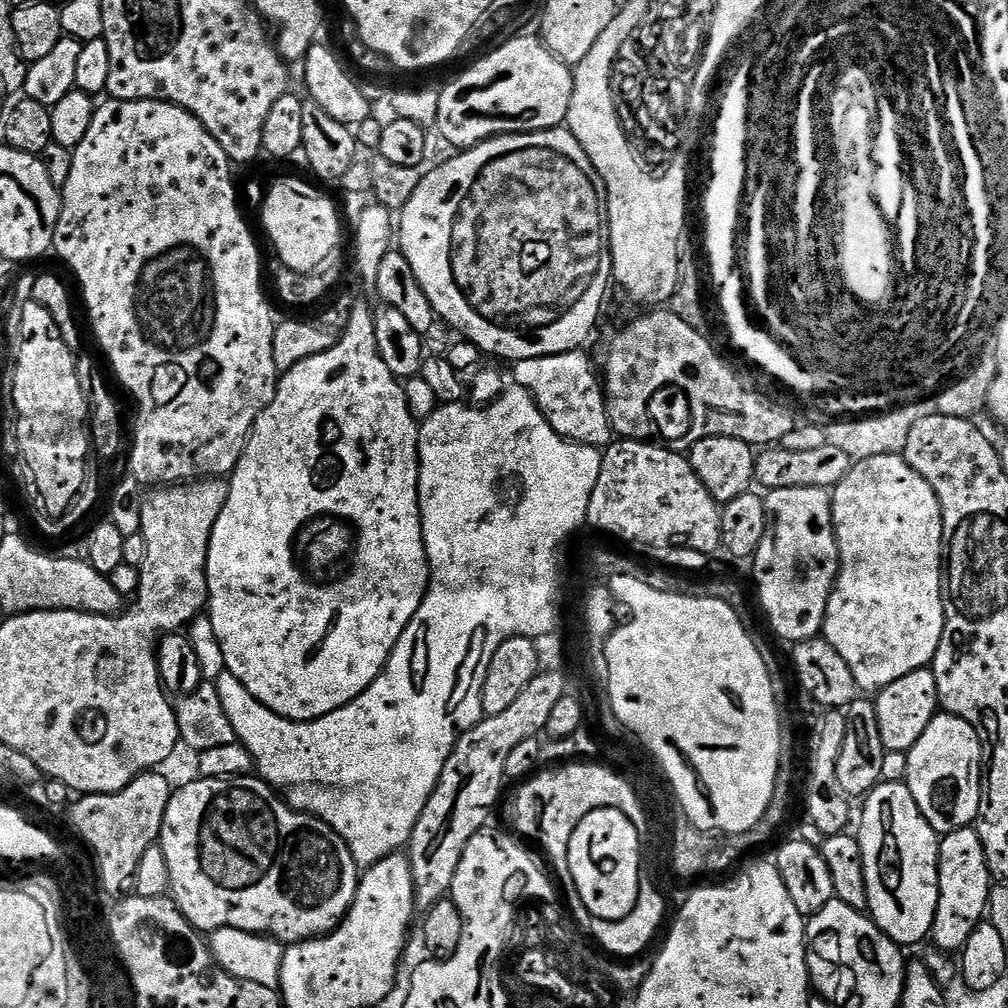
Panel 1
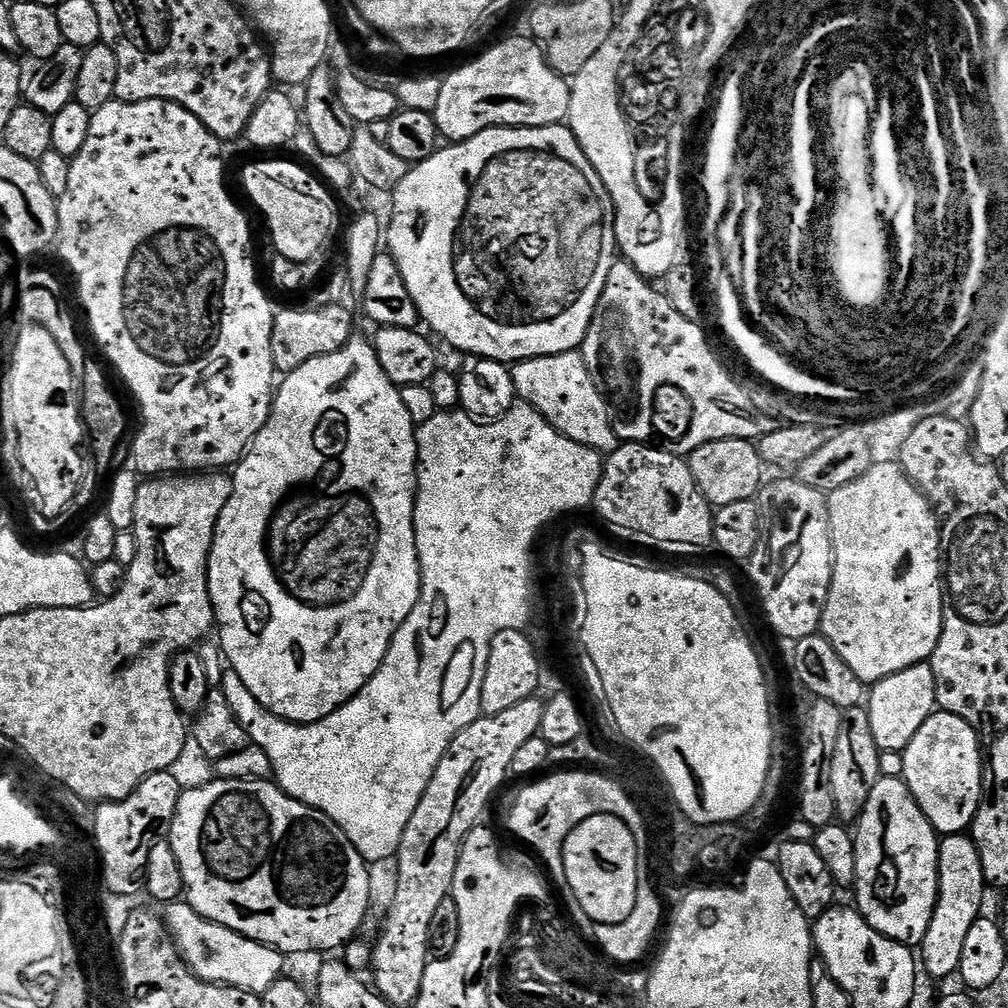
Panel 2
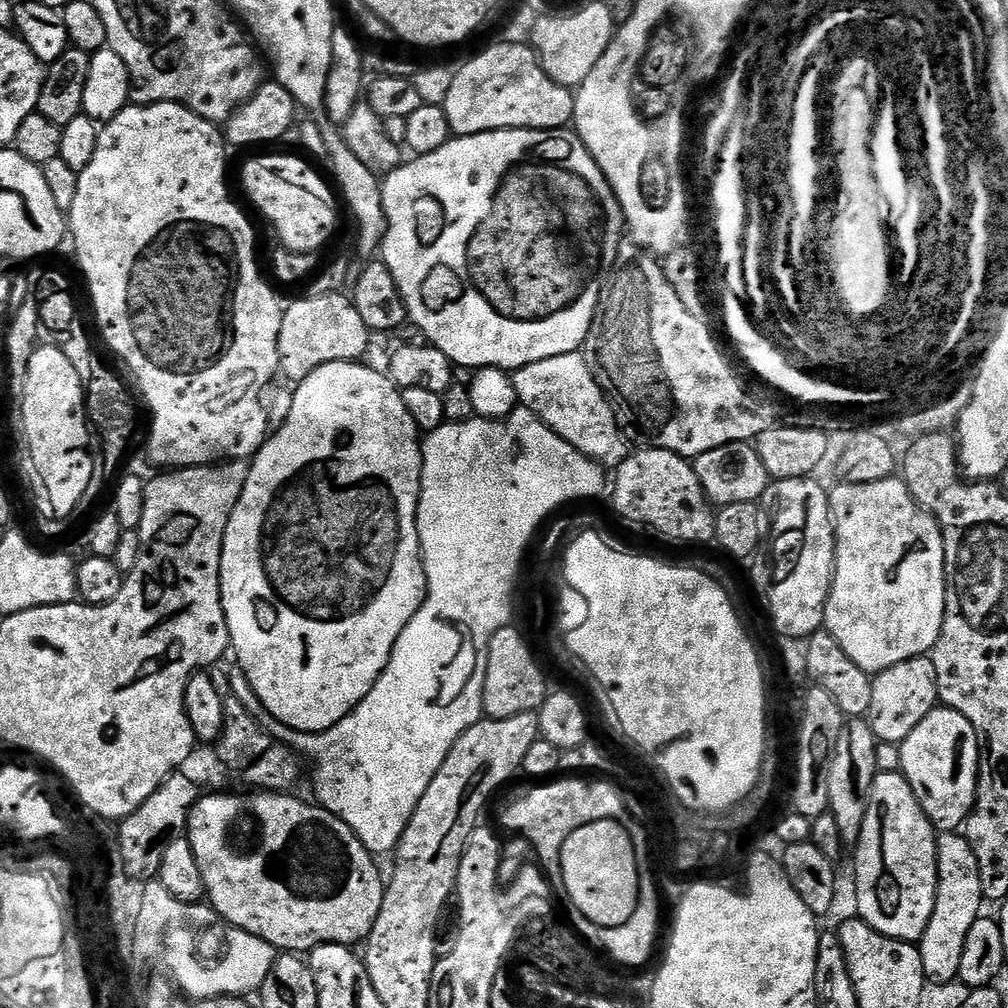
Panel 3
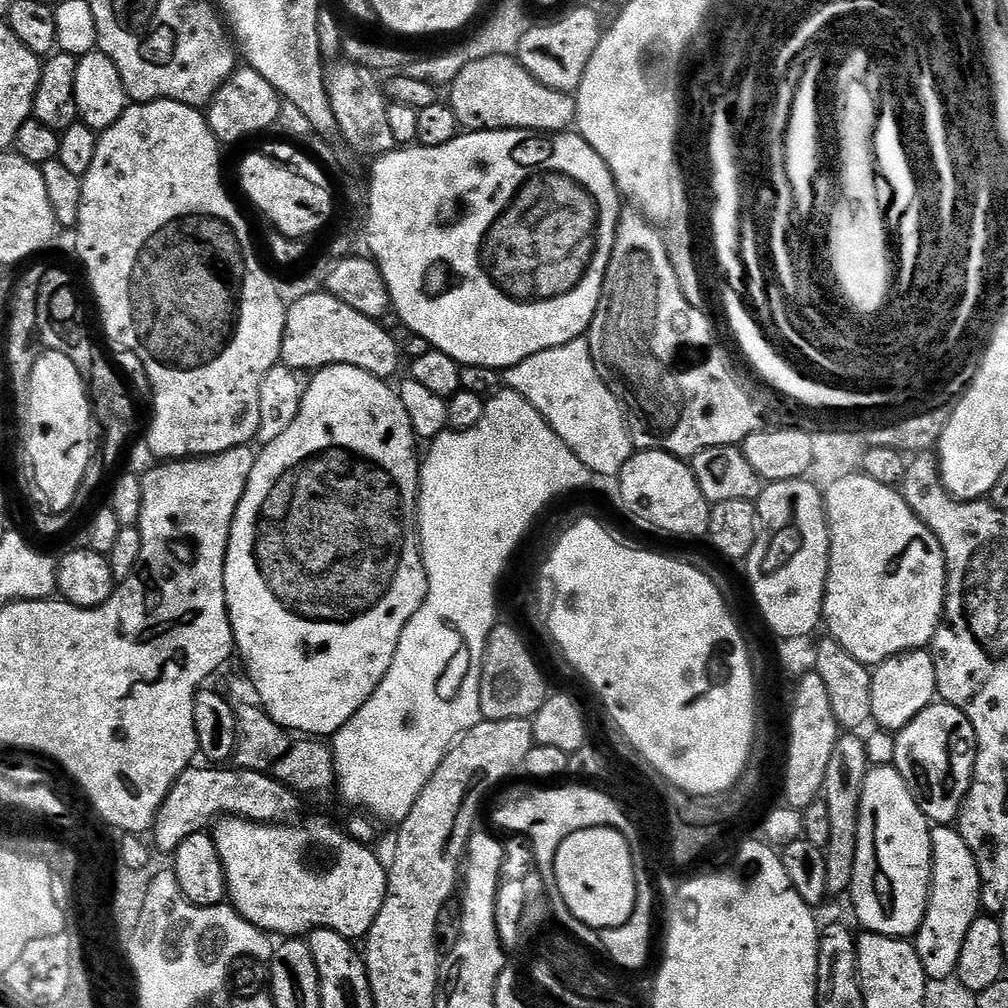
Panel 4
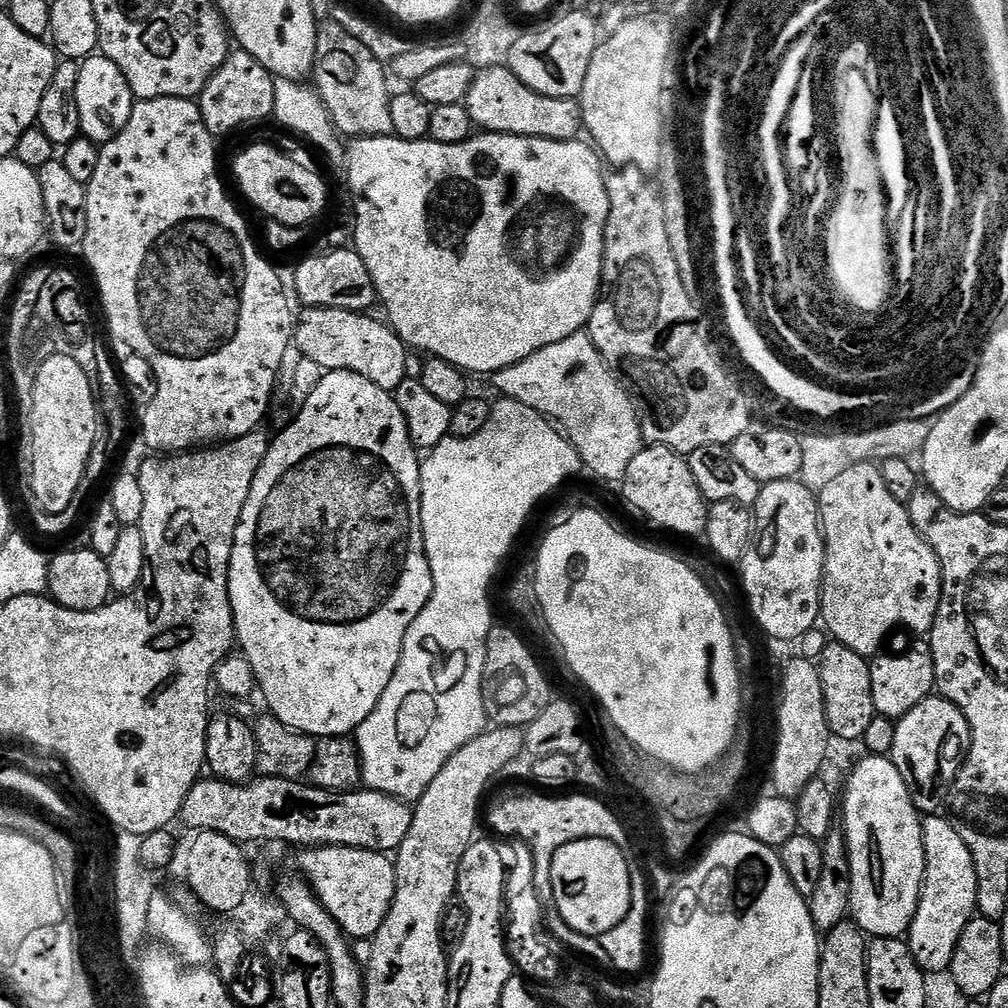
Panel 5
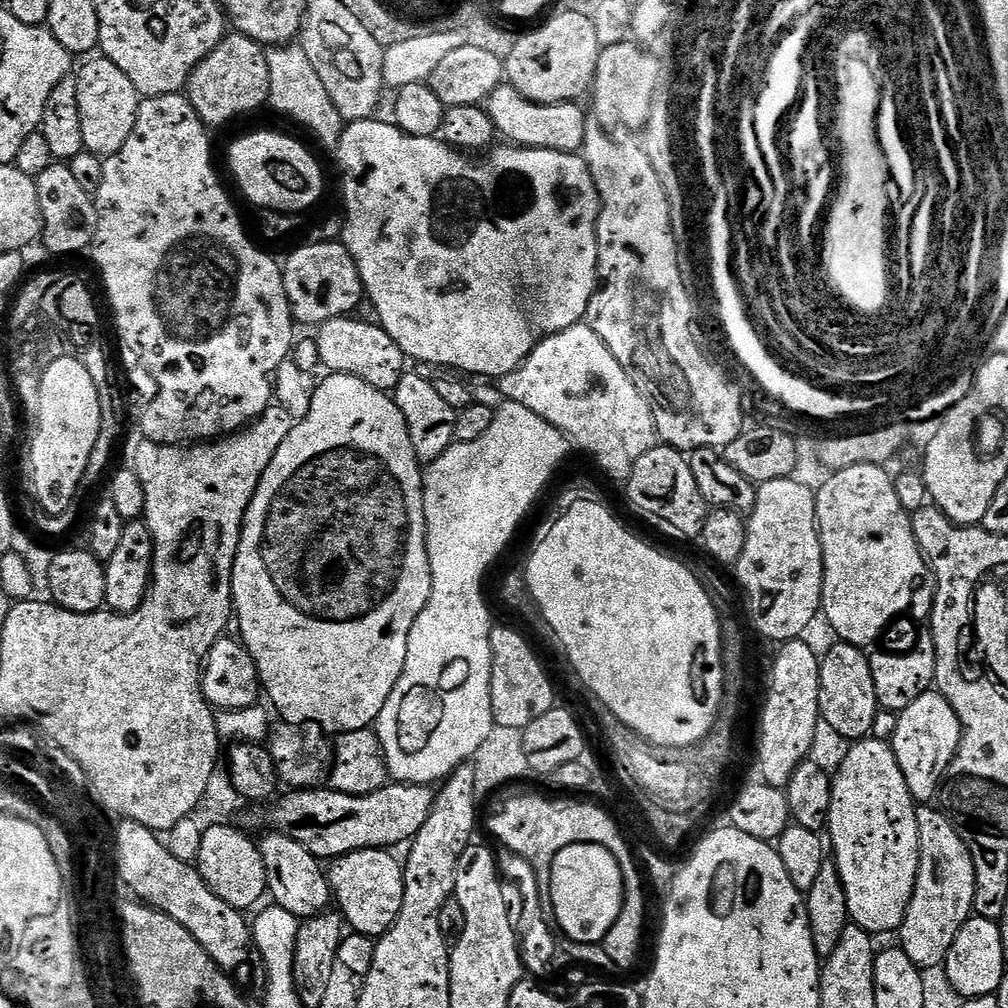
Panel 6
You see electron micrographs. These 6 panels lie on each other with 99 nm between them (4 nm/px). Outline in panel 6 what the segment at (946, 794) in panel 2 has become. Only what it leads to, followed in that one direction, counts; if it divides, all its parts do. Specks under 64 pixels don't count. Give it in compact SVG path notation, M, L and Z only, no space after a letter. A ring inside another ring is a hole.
M936 690L922 694L922 698L914 698L914 702L910 702L910 706L897 715L896 729L890 743L913 800L932 802L935 796L937 799L948 767L960 748L960 734L960 719L958 714L954 714L954 706L950 706L950 702L946 702L946 698Z

